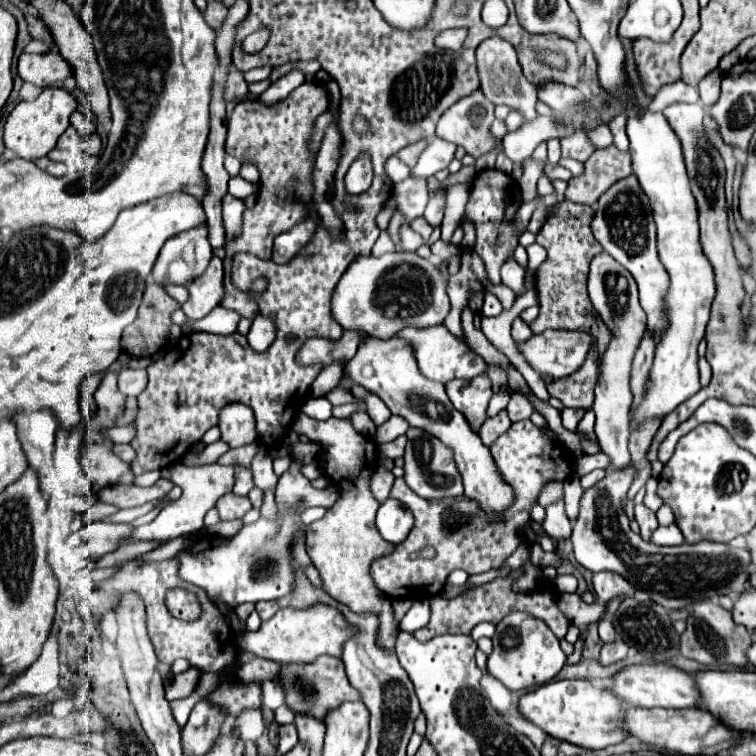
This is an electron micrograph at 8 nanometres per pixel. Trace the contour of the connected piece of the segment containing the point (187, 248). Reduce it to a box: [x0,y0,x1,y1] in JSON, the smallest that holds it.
[153,223,213,285]

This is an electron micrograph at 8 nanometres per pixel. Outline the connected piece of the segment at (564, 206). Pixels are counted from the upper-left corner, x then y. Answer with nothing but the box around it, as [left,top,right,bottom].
[531,203,609,358]

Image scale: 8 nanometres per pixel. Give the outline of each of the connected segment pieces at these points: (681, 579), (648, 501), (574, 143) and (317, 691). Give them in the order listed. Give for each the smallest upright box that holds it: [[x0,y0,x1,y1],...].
[[569,467,749,609],[643,477,663,511],[561,129,595,163],[273,655,361,721]]

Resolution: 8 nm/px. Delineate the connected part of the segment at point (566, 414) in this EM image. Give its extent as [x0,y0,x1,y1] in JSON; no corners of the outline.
[561,409,585,431]

